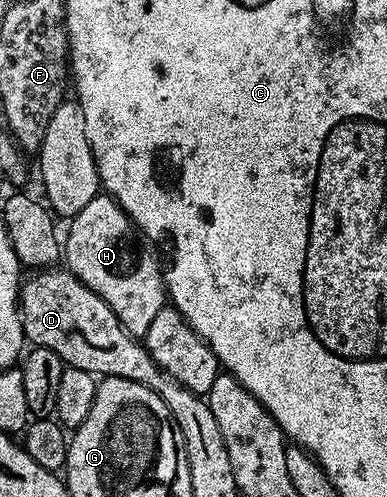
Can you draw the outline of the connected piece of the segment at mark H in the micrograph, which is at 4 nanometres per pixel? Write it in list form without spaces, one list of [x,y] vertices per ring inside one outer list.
[[[99,193],[94,196],[94,200],[90,200],[90,204],[86,204],[86,208],[82,208],[82,212],[78,212],[67,223],[68,235],[63,235],[62,238],[62,262],[68,271],[74,275],[82,284],[86,284],[86,288],[90,288],[98,296],[102,296],[102,300],[106,300],[106,304],[110,304],[110,308],[114,312],[114,316],[118,316],[118,320],[124,325],[124,329],[133,336],[143,336],[146,328],[150,328],[150,320],[154,320],[154,316],[158,316],[158,312],[164,305],[166,305],[166,291],[164,288],[164,270],[162,269],[162,258],[158,253],[155,245],[149,244],[143,237],[138,236],[138,231],[130,221],[127,214],[119,206],[115,200],[112,199],[111,194]]]

